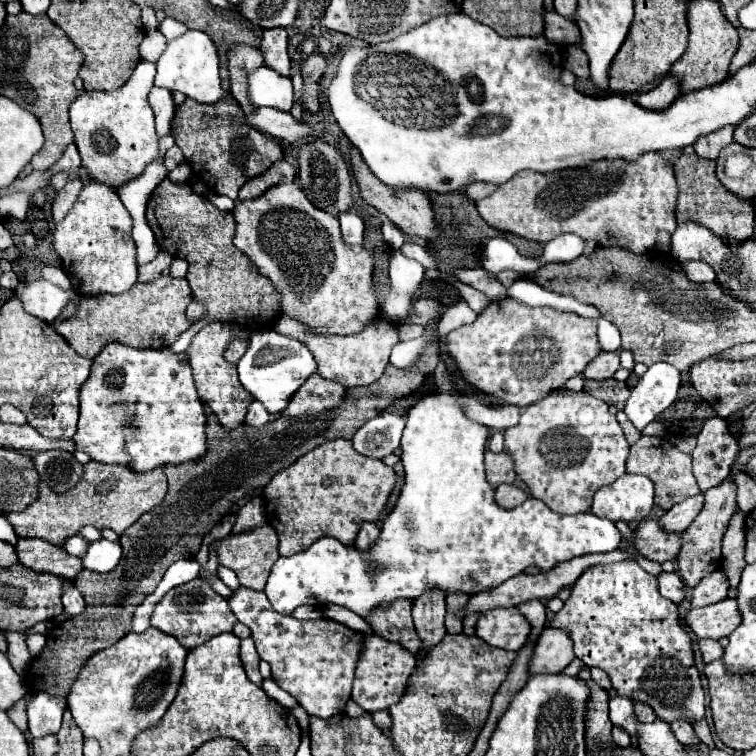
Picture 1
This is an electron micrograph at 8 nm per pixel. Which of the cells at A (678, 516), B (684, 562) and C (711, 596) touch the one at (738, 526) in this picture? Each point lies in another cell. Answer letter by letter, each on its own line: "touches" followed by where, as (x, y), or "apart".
A: apart
B: touches (723, 536)
C: touches (726, 575)

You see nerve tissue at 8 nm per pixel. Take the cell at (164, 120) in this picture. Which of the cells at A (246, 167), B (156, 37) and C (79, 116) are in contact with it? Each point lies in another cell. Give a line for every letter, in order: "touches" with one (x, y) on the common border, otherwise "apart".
A: touches (173, 119)
B: apart
C: touches (150, 104)

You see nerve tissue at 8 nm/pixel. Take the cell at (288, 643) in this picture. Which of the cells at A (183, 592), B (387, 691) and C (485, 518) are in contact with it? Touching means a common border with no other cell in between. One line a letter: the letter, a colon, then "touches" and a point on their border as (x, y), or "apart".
A: touches (232, 611)
B: touches (355, 667)
C: touches (272, 606)

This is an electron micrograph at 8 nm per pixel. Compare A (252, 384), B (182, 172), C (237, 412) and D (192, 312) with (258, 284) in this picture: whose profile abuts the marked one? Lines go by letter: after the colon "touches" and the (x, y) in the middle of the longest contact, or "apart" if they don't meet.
A: touches (263, 329)
B: touches (177, 181)
C: touches (222, 321)
D: touches (201, 303)

